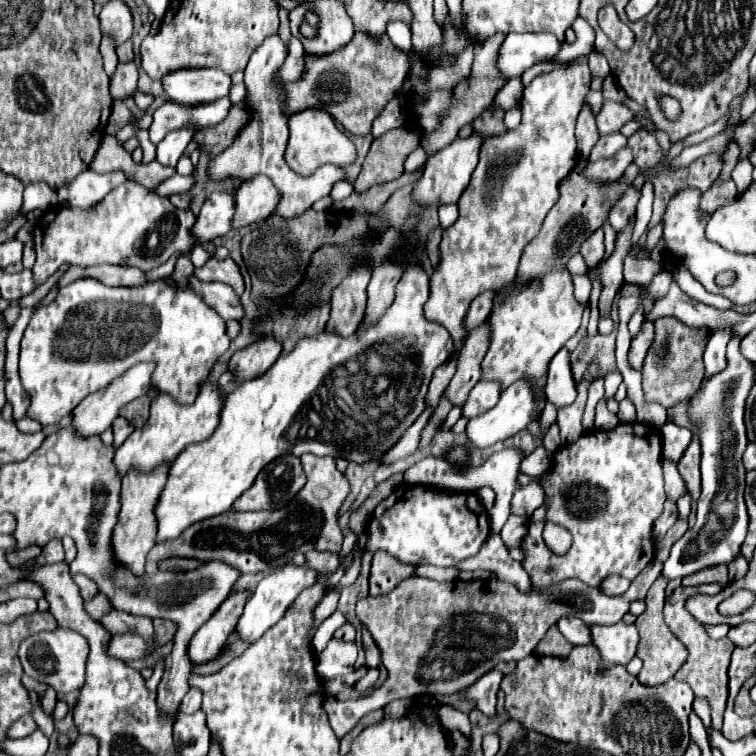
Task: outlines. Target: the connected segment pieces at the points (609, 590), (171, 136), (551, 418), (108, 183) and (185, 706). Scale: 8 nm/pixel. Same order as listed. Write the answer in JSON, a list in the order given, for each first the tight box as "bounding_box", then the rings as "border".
[{"bounding_box":[600,575,630,595],"border":[[[616,575],[612,579],[606,579],[604,585],[600,585],[600,589],[606,595],[622,595],[622,593],[626,593],[628,587],[630,587],[630,581],[624,577],[616,577]]]},{"bounding_box":[156,129,194,163],"border":[[[178,129],[178,131],[168,133],[168,137],[156,145],[158,147],[156,159],[160,163],[178,163],[186,145],[192,139],[192,133],[194,133],[194,129]]]},{"bounding_box":[541,401,557,431],"border":[[[547,401],[541,416],[542,429],[544,429],[544,431],[547,431],[549,427],[554,422],[556,422],[556,419],[557,419],[557,410],[552,403]]]},{"bounding_box":[56,169,126,207],"border":[[[88,169],[82,175],[78,175],[68,187],[62,187],[60,191],[56,191],[58,193],[58,203],[66,205],[66,207],[86,207],[86,205],[90,205],[90,203],[94,203],[98,199],[104,199],[112,189],[116,189],[118,185],[122,185],[126,180],[126,175],[122,171],[110,171],[110,173],[100,175],[100,173],[92,171],[92,169]]]},{"bounding_box":[180,687,202,713],"border":[[[190,687],[190,691],[186,693],[186,697],[180,703],[180,713],[194,713],[200,709],[202,703],[202,691],[196,687]]]}]

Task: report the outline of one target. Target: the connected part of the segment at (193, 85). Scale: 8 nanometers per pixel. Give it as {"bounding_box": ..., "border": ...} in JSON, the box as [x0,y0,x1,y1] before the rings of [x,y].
{"bounding_box":[162,69,230,105],"border":[[[178,69],[162,77],[162,87],[172,101],[198,105],[226,97],[230,91],[230,75],[220,69]]]}

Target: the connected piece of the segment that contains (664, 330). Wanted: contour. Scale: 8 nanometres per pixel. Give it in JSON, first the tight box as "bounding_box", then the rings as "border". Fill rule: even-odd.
{"bounding_box":[642,317,710,407],"border":[[[660,317],[654,321],[654,325],[656,325],[654,345],[650,347],[644,367],[642,367],[644,399],[648,403],[660,403],[664,407],[670,407],[676,403],[686,403],[690,399],[690,395],[696,391],[696,385],[704,377],[702,353],[710,339],[710,331],[692,329],[672,317]]]}

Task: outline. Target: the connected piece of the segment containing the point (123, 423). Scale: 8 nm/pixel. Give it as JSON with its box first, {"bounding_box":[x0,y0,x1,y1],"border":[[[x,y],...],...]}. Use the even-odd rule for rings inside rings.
{"bounding_box":[112,417,134,447],"border":[[[118,417],[112,423],[112,431],[114,431],[114,447],[120,447],[120,443],[124,443],[124,439],[128,439],[128,435],[134,431],[134,425],[128,419]]]}

